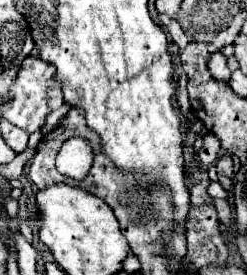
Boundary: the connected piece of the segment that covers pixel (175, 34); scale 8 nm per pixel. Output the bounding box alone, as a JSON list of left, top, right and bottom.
[159,16,189,48]

